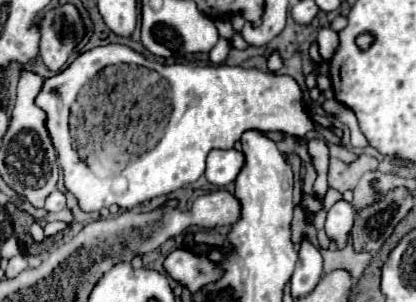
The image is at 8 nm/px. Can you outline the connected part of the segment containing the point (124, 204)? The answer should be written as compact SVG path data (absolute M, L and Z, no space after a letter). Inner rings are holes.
M103 45L79 53L75 63L45 79L35 103L47 113L45 125L59 155L57 161L65 173L65 187L77 197L83 211L101 211L103 207L111 207L115 203L121 205L121 209L131 209L153 197L169 195L171 191L197 181L205 173L205 159L211 149L231 149L245 131L281 131L293 137L305 137L309 131L315 131L315 121L311 117L311 107L305 103L303 89L289 75L229 65L151 63L125 45ZM115 63L135 63L159 71L171 83L173 111L163 139L147 155L129 163L119 178L99 179L91 173L87 163L79 159L73 147L71 113L83 83L93 79L103 67Z

